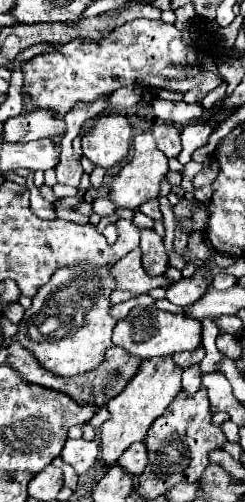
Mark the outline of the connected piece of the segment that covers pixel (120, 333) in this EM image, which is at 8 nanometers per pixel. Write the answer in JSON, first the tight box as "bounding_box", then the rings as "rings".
{"bounding_box":[112,307,202,357],"rings":[[[156,307],[132,309],[128,317],[120,319],[114,327],[112,335],[114,345],[124,347],[132,355],[138,357],[164,357],[180,351],[194,351],[202,345],[202,321],[188,315],[174,315],[168,311],[160,311]]]}

